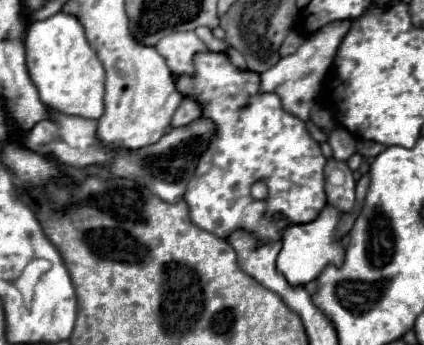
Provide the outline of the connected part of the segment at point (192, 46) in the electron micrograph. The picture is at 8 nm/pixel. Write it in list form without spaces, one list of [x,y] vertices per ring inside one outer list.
[[[180,31],[178,35],[168,35],[156,43],[156,51],[166,59],[166,65],[176,75],[192,75],[192,57],[198,51],[208,51],[208,47],[196,37],[194,31]]]

